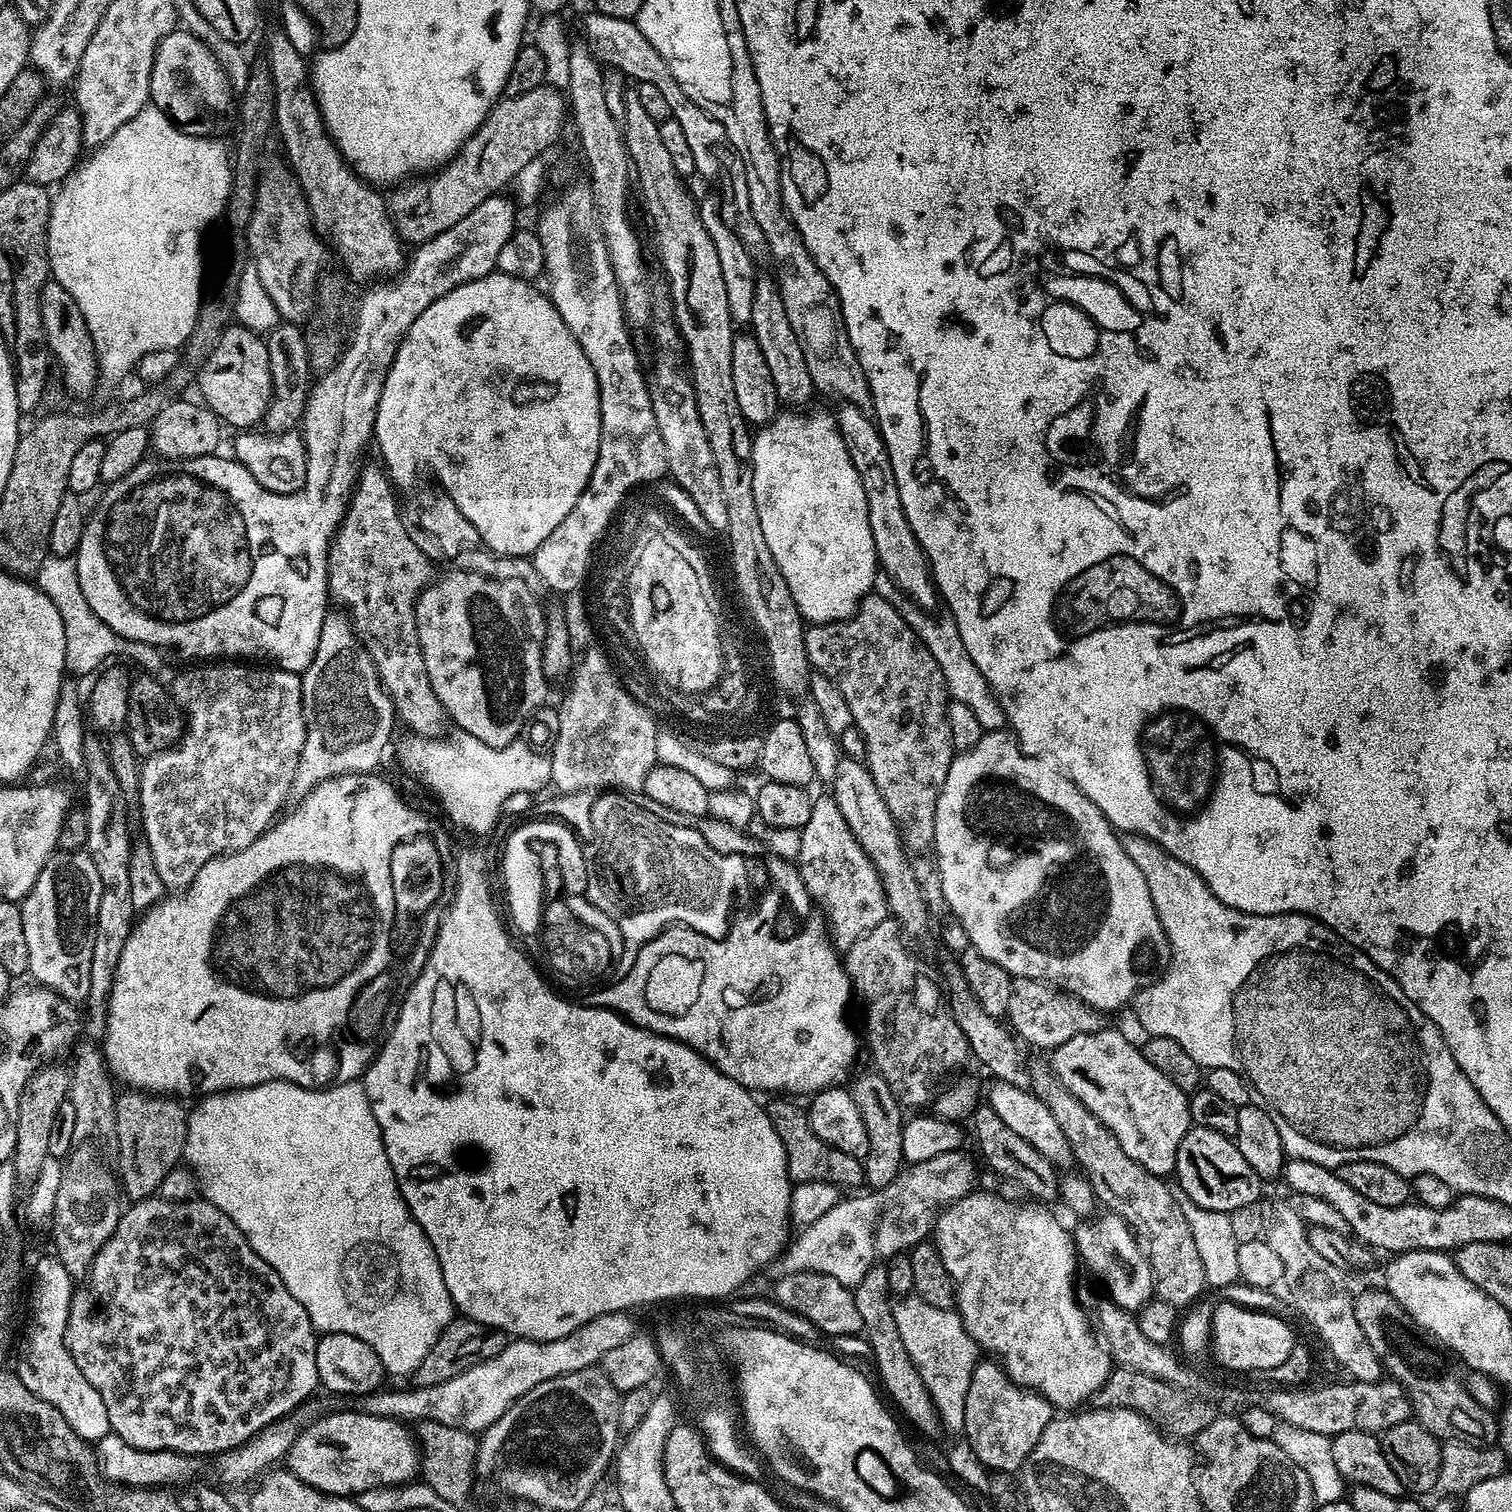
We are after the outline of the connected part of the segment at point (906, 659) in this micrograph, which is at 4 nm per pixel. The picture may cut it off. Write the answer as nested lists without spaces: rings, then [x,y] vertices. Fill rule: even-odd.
[[[875,594],[865,596],[855,614],[847,620],[805,627],[804,645],[809,665],[828,678],[842,694],[846,706],[850,706],[852,723],[864,743],[863,763],[874,778],[874,786],[878,786],[890,814],[900,825],[905,849],[912,854],[927,848],[929,851],[933,847],[938,794],[946,782],[954,755],[948,721],[950,697],[938,662],[934,662],[930,650],[926,650],[916,631],[900,615],[899,607],[892,600],[883,600]]]

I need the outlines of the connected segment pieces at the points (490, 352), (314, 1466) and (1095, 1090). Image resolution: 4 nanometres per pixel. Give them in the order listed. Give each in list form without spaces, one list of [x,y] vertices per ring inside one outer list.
[[[493,270],[487,276],[458,286],[450,294],[438,298],[438,302],[434,302],[426,310],[422,310],[414,326],[410,326],[410,330],[404,335],[400,349],[396,351],[394,362],[386,374],[376,411],[374,444],[380,447],[379,459],[393,485],[400,490],[410,487],[416,480],[416,464],[425,464],[440,479],[439,487],[478,529],[485,545],[501,557],[531,557],[536,547],[564,521],[566,514],[574,510],[582,490],[588,485],[600,445],[600,395],[598,378],[594,378],[594,366],[590,366],[590,358],[582,354],[578,338],[570,334],[566,322],[562,322],[551,299],[541,289],[540,293],[532,287],[536,286],[529,281]]]
[[[359,1410],[330,1412],[323,1415],[300,1433],[286,1457],[287,1471],[293,1472],[302,1482],[318,1489],[326,1496],[359,1497],[361,1492],[375,1488],[390,1488],[417,1479],[422,1468],[422,1457],[417,1441],[398,1420],[371,1416]]]
[[[1108,1026],[1101,1027],[1098,1032],[1078,1034],[1070,1038],[1070,1042],[1062,1042],[1062,1046],[1051,1049],[1050,1056],[1050,1067],[1058,1082],[1062,1082],[1062,1086],[1066,1086],[1066,1090],[1070,1090],[1070,1094],[1074,1094],[1074,1098],[1078,1098],[1078,1102],[1082,1102],[1082,1106],[1086,1106],[1086,1110],[1114,1134],[1114,1138],[1118,1138],[1118,1146],[1122,1146],[1138,1166],[1161,1178],[1175,1173],[1179,1143],[1192,1124],[1192,1115],[1188,1113],[1189,1093],[1178,1090],[1162,1070],[1154,1070],[1154,1066],[1146,1062],[1137,1045],[1135,1048],[1122,1033]]]

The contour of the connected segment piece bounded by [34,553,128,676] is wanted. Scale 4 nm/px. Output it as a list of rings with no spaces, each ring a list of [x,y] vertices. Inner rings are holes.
[[[49,553],[43,560],[42,566],[35,575],[37,587],[54,602],[58,612],[62,615],[63,626],[66,630],[66,658],[64,669],[69,675],[84,676],[90,672],[95,673],[105,665],[106,656],[122,653],[128,647],[127,641],[119,633],[93,612],[93,608],[82,592],[81,583],[78,582],[76,559],[71,556],[58,556]]]

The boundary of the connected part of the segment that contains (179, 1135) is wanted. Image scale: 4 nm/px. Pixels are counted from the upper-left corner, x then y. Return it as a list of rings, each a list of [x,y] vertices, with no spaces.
[[[124,1090],[116,1097],[118,1118],[118,1183],[129,1201],[146,1200],[159,1193],[166,1174],[181,1163],[186,1146],[188,1112],[179,1099],[167,1094]]]

